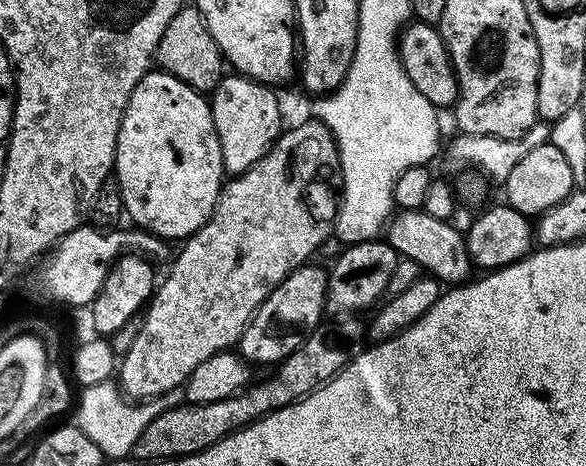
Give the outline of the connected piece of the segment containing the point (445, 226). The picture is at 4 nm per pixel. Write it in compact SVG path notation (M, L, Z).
M402 209L394 212L388 222L387 240L391 247L395 247L398 257L415 259L426 274L436 277L446 286L456 287L470 280L469 272L474 272L475 266L467 251L464 232L453 224L452 220L435 219L435 215L424 209Z

